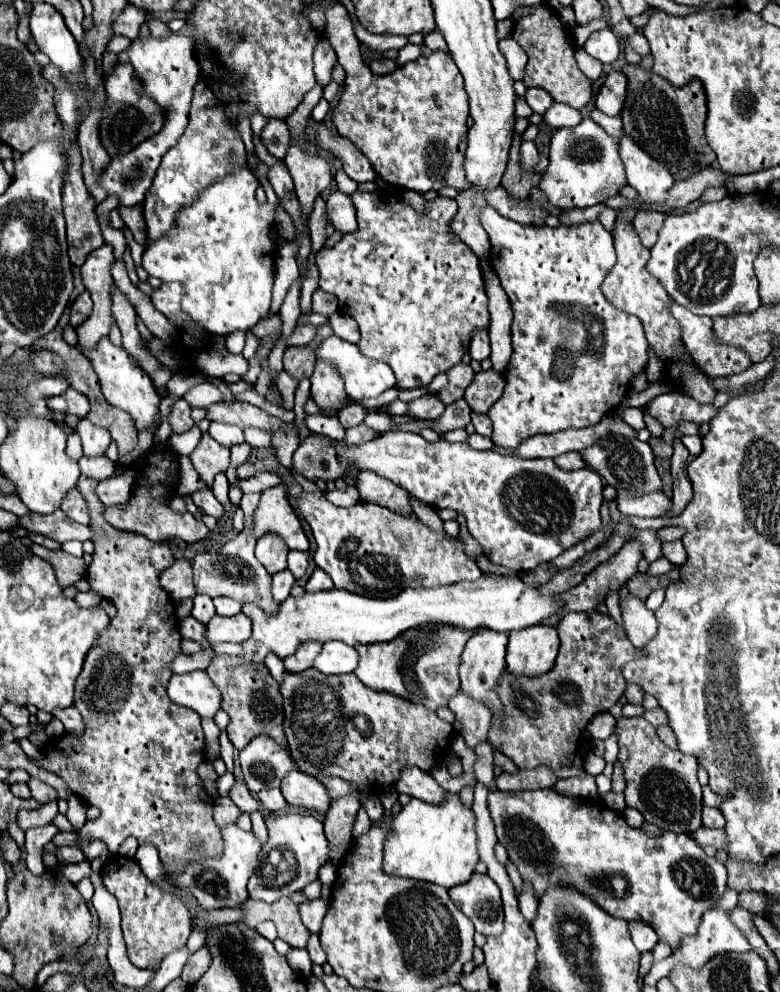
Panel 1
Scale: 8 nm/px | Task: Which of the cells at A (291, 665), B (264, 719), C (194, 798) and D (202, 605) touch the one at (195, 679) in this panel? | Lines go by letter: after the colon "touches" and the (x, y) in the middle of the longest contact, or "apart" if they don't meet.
A: apart
B: touches (216, 686)
C: touches (178, 703)
D: apart

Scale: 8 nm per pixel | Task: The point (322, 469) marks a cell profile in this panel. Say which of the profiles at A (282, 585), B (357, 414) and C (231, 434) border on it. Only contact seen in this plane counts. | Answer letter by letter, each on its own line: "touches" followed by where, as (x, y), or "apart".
A: apart
B: apart
C: apart

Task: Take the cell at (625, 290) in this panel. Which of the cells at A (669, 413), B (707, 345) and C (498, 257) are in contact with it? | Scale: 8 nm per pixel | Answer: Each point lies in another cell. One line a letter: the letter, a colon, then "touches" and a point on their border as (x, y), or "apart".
A: touches (680, 394)
B: touches (678, 322)
C: touches (611, 303)

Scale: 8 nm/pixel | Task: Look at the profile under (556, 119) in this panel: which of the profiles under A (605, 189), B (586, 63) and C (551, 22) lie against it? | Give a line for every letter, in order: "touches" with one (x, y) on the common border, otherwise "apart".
A: touches (569, 126)
B: apart
C: touches (567, 105)

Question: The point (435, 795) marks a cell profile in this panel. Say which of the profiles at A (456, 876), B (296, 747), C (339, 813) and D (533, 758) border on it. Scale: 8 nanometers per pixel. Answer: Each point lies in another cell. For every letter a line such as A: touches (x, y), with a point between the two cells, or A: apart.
A: touches (430, 803)
B: touches (410, 766)
C: apart
D: apart

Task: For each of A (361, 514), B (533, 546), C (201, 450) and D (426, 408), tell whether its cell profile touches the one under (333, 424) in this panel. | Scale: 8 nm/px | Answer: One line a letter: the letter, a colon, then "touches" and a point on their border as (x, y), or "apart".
A: apart
B: touches (336, 439)
C: apart
D: apart

